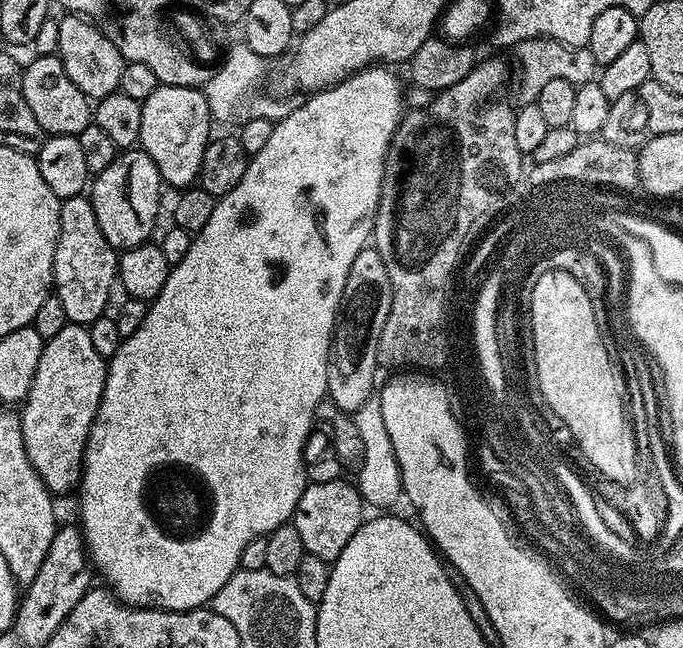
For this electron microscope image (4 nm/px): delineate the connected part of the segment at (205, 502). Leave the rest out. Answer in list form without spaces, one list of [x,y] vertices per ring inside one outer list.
[[[164,460],[164,464],[152,464],[152,468],[144,472],[144,484],[140,484],[140,508],[144,508],[144,516],[152,520],[152,528],[156,528],[164,540],[172,540],[172,544],[192,544],[192,540],[200,540],[200,536],[212,528],[212,516],[216,516],[216,492],[212,492],[212,484],[204,480],[204,472],[192,468],[192,464]]]

